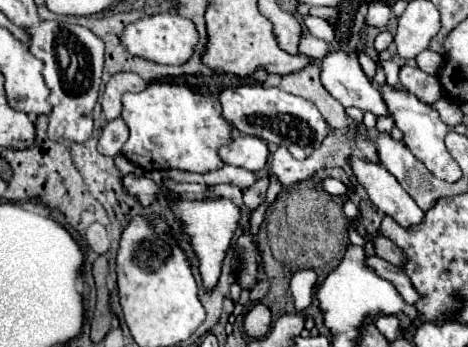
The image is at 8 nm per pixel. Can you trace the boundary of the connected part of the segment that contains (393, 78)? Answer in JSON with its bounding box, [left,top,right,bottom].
[382,60,400,86]

